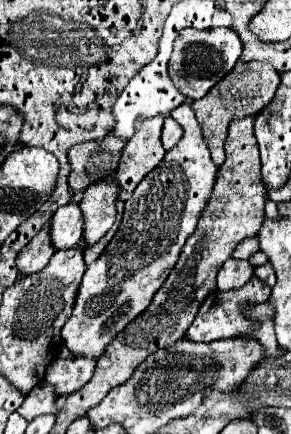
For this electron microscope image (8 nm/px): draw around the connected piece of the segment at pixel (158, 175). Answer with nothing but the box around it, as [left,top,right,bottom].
[62,102,218,358]

